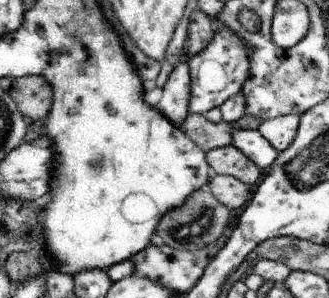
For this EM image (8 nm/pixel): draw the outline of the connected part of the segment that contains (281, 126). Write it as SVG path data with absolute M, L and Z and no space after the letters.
M290 114L264 120L258 131L268 140L278 153L283 152L296 137L300 116Z

